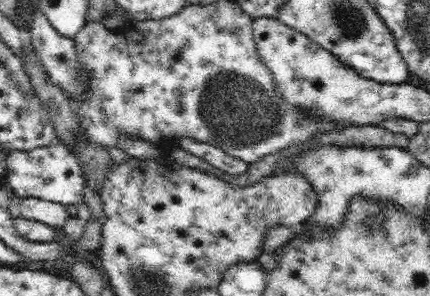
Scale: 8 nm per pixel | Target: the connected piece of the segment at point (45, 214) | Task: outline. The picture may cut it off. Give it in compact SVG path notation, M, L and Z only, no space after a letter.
M37 198L22 199L20 213L23 219L35 220L54 228L63 228L70 218L66 206Z

